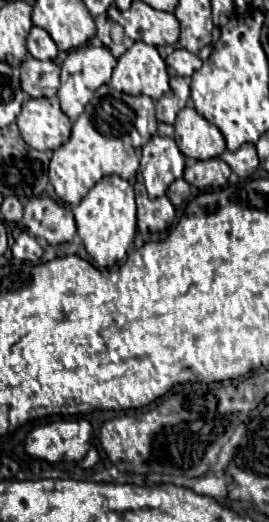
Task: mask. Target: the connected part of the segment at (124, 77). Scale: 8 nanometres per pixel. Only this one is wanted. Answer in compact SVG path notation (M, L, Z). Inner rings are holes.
M136 42L118 58L110 84L124 94L146 94L152 100L158 100L170 88L164 60L154 46L144 42Z

